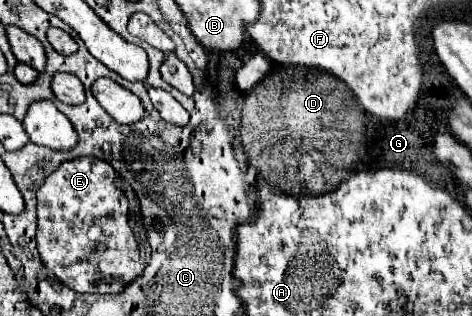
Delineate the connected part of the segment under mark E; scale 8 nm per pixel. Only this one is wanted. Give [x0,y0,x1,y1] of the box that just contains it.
[38,157,144,293]

